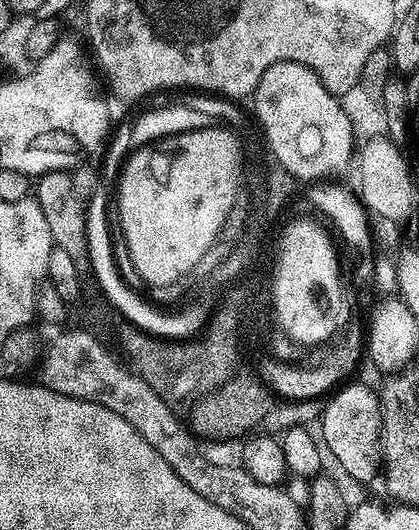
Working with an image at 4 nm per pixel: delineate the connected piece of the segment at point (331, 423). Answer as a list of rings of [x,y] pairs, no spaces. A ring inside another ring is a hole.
[[[348,382],[331,393],[332,401],[323,405],[320,419],[320,435],[327,455],[336,459],[336,464],[352,480],[372,480],[381,475],[382,453],[380,451],[380,397],[364,384]]]

